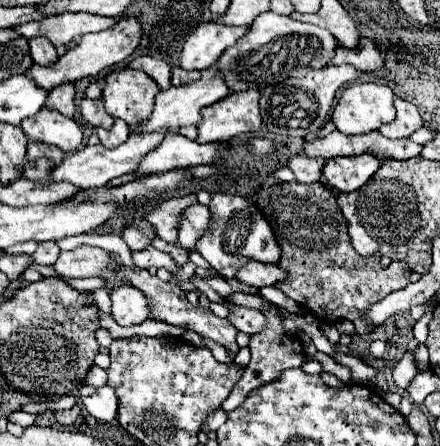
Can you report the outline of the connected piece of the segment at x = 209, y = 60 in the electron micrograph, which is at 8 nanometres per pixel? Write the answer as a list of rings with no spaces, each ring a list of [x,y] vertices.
[[[213,21],[199,25],[183,45],[179,67],[185,71],[205,71],[205,67],[211,67],[245,31],[247,27],[229,27]]]

